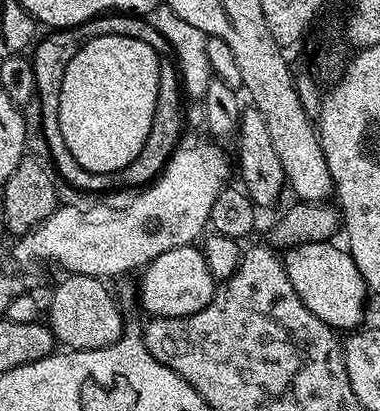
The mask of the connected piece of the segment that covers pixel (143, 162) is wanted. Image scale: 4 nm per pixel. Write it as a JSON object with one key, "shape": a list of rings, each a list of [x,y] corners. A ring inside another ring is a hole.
{"shape":[[[165,60],[159,66],[157,103],[153,110],[153,121],[149,126],[149,134],[145,138],[141,152],[129,165],[118,169],[115,173],[94,174],[85,168],[81,168],[81,164],[77,164],[77,160],[73,160],[71,162],[71,178],[66,185],[79,190],[105,190],[107,192],[125,188],[135,190],[148,185],[162,173],[168,159],[178,149],[183,126],[183,92],[178,69],[172,61]]]}

